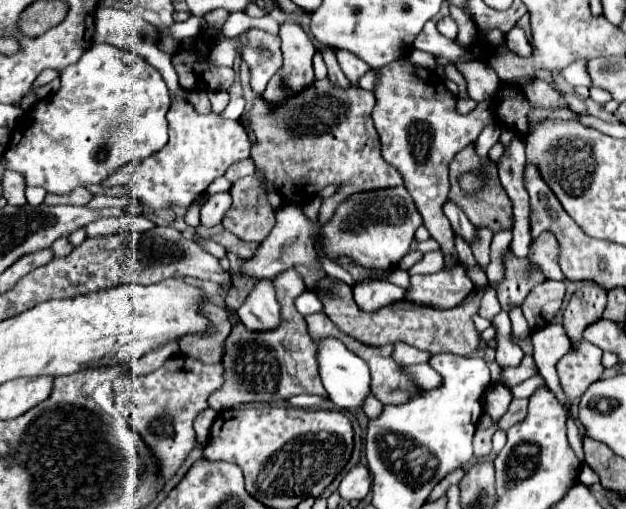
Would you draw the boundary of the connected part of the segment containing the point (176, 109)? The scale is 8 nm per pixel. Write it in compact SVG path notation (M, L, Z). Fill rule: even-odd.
M178 88L178 98L174 98L168 112L170 140L166 142L166 146L140 162L128 162L128 166L120 166L120 170L110 174L102 182L102 186L128 184L132 196L154 210L168 208L170 204L188 206L194 202L194 198L204 194L204 190L216 178L224 176L228 166L250 158L250 142L242 124L216 112L198 114L188 100L188 94L190 92L186 92L184 88Z

